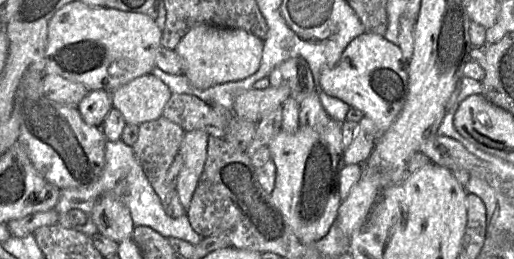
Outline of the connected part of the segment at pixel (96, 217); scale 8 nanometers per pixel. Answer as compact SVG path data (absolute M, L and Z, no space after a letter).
M102 196L95 203L92 219L97 227L97 233L121 241L132 238L135 225L131 214L124 202L111 197Z

